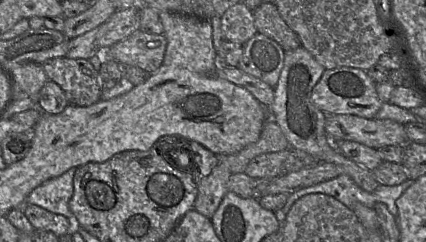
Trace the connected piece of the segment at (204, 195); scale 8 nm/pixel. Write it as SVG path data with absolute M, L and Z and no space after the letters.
M218 164L210 175L198 183L198 194L194 209L211 219L227 193L227 183L232 173L223 165Z

